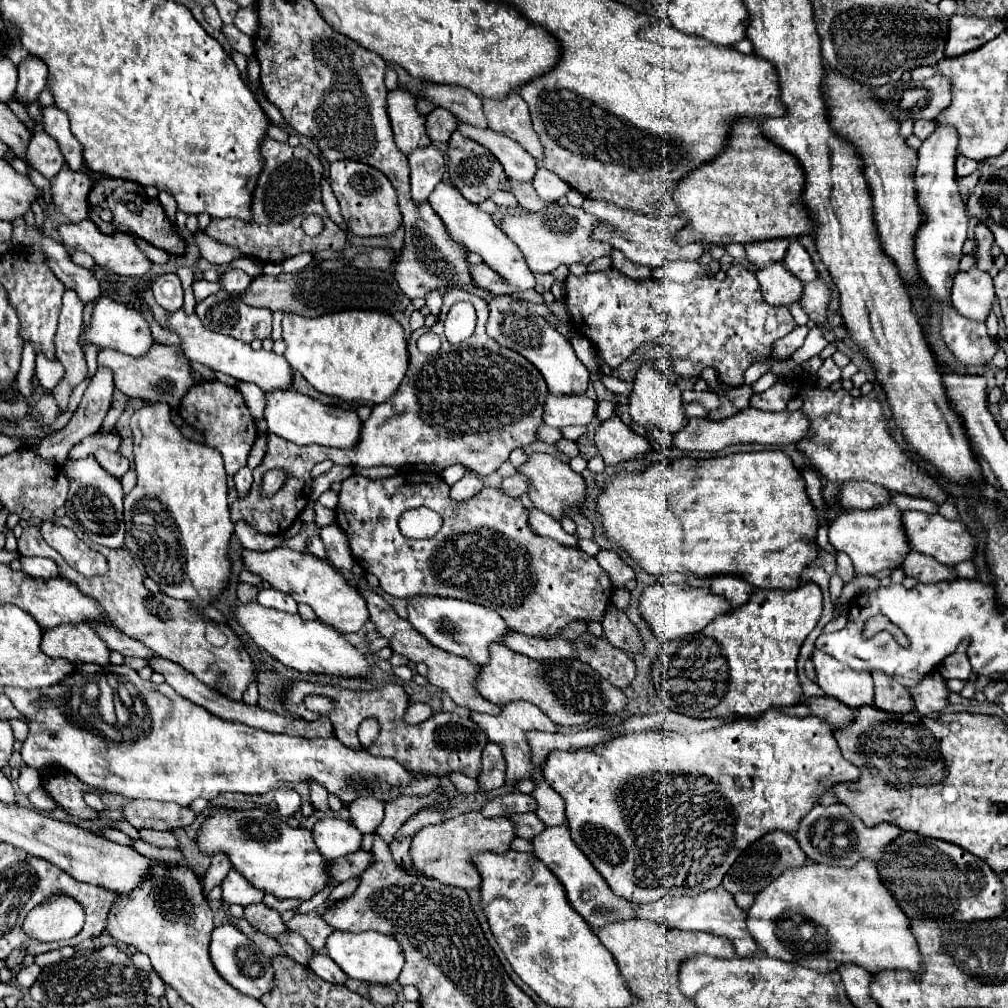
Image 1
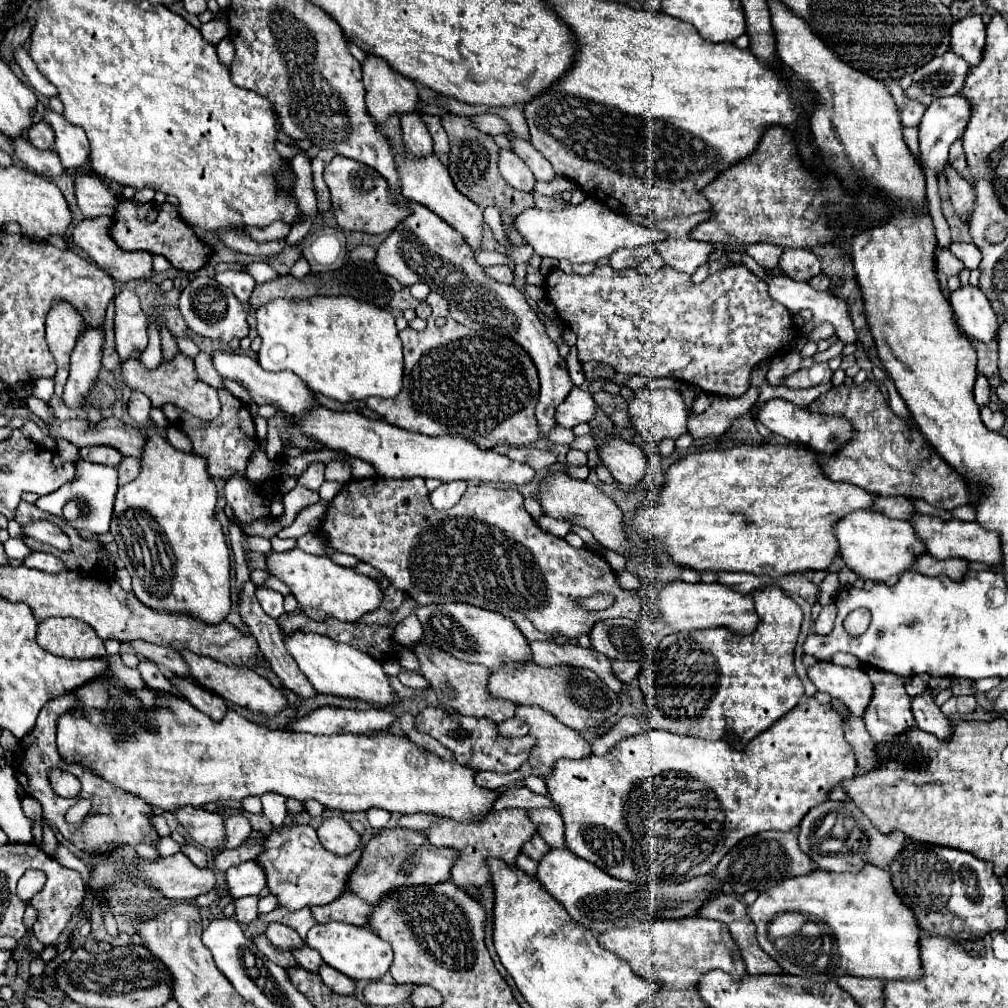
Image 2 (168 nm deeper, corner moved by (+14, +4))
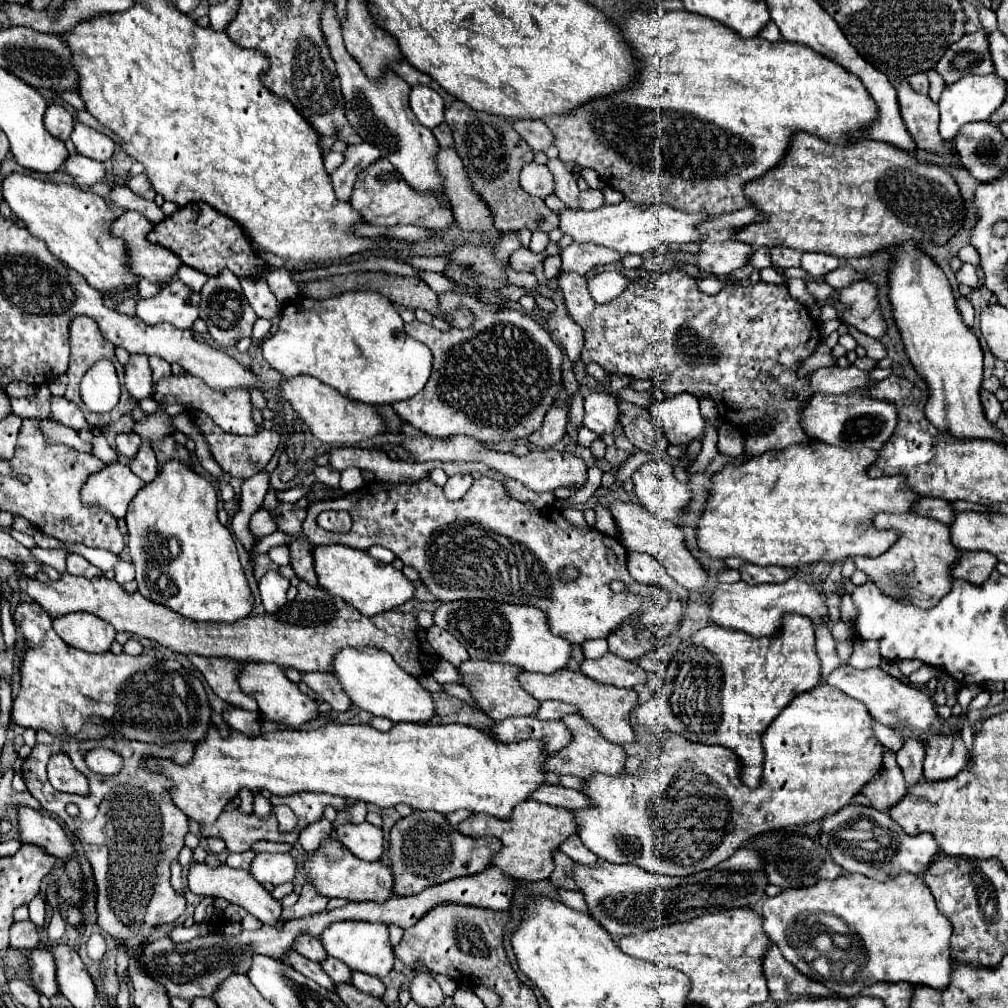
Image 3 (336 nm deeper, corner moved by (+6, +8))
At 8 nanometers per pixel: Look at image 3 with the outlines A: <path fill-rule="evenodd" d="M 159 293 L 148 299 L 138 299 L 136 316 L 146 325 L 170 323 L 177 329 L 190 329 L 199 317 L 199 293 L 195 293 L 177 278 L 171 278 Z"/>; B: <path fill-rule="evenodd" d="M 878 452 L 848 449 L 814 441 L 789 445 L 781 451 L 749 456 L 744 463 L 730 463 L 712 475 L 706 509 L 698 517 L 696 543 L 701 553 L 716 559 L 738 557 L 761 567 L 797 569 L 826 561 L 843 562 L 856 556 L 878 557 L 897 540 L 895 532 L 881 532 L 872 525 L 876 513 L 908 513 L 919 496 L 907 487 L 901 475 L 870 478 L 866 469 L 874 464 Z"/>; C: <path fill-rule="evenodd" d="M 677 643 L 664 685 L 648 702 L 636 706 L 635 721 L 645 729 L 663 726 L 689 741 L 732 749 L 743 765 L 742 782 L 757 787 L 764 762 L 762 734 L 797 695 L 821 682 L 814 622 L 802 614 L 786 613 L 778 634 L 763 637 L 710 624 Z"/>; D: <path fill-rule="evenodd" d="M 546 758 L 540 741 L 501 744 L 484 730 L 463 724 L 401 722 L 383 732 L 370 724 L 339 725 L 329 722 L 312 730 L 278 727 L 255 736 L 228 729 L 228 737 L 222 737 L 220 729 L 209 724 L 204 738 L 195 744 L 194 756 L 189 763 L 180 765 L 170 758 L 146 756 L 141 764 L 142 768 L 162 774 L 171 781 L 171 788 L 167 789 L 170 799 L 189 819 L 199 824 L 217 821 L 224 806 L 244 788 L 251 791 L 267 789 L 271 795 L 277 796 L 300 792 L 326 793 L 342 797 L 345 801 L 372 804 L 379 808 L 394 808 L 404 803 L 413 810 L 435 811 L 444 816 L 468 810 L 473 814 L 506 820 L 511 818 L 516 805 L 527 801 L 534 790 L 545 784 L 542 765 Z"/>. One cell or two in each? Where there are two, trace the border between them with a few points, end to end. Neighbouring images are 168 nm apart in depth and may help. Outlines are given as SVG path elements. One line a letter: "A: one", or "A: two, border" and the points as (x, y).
A: one
B: one
C: one
D: one

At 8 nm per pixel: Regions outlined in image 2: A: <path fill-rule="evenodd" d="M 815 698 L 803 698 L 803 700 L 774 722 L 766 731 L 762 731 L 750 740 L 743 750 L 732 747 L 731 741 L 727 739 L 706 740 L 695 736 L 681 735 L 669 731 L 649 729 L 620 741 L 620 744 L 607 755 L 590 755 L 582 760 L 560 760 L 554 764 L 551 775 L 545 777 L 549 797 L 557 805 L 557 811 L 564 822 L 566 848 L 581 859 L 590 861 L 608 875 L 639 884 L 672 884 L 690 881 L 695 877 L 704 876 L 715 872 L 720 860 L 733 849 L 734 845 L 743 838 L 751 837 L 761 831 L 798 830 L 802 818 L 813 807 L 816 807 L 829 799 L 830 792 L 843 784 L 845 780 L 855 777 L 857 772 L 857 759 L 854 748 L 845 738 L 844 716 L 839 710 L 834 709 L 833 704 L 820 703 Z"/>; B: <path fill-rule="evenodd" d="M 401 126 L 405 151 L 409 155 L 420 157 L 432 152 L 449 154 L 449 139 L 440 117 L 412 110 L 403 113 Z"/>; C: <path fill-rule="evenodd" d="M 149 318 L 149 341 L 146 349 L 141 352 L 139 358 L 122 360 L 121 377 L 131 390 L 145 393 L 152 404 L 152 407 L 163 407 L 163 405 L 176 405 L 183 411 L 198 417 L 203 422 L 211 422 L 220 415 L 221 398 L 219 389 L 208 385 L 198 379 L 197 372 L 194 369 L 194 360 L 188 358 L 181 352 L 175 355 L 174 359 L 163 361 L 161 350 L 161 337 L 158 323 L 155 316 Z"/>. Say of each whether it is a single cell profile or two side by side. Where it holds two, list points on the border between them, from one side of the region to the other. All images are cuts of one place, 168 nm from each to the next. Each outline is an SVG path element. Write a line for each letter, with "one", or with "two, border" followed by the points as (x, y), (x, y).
A: one
B: two, border (423, 114), (422, 118), (431, 137), (434, 151)
C: two, border (138, 358), (137, 360), (148, 369), (155, 368), (163, 361)

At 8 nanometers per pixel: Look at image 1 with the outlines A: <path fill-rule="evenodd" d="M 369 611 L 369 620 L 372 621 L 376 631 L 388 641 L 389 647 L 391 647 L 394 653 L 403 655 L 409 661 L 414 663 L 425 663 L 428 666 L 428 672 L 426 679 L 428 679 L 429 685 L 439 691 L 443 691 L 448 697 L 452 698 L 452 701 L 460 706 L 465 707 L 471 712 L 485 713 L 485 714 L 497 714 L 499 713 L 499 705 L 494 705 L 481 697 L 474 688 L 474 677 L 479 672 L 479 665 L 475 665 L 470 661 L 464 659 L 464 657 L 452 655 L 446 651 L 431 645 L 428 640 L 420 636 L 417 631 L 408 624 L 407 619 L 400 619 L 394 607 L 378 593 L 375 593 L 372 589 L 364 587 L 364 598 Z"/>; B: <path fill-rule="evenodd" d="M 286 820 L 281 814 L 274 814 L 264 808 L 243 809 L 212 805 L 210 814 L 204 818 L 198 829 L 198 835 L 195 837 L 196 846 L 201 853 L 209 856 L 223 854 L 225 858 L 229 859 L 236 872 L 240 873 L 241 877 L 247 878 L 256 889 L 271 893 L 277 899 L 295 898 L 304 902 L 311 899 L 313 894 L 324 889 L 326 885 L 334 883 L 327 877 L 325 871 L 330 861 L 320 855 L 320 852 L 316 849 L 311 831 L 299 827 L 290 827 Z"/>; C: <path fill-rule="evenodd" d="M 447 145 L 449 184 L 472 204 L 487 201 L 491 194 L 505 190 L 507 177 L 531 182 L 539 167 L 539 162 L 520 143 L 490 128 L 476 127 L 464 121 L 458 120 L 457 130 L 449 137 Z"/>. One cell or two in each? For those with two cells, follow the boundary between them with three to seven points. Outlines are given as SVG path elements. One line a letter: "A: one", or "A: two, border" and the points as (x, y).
A: one
B: one
C: two, border (456, 131), (485, 147), (501, 165), (507, 176)

